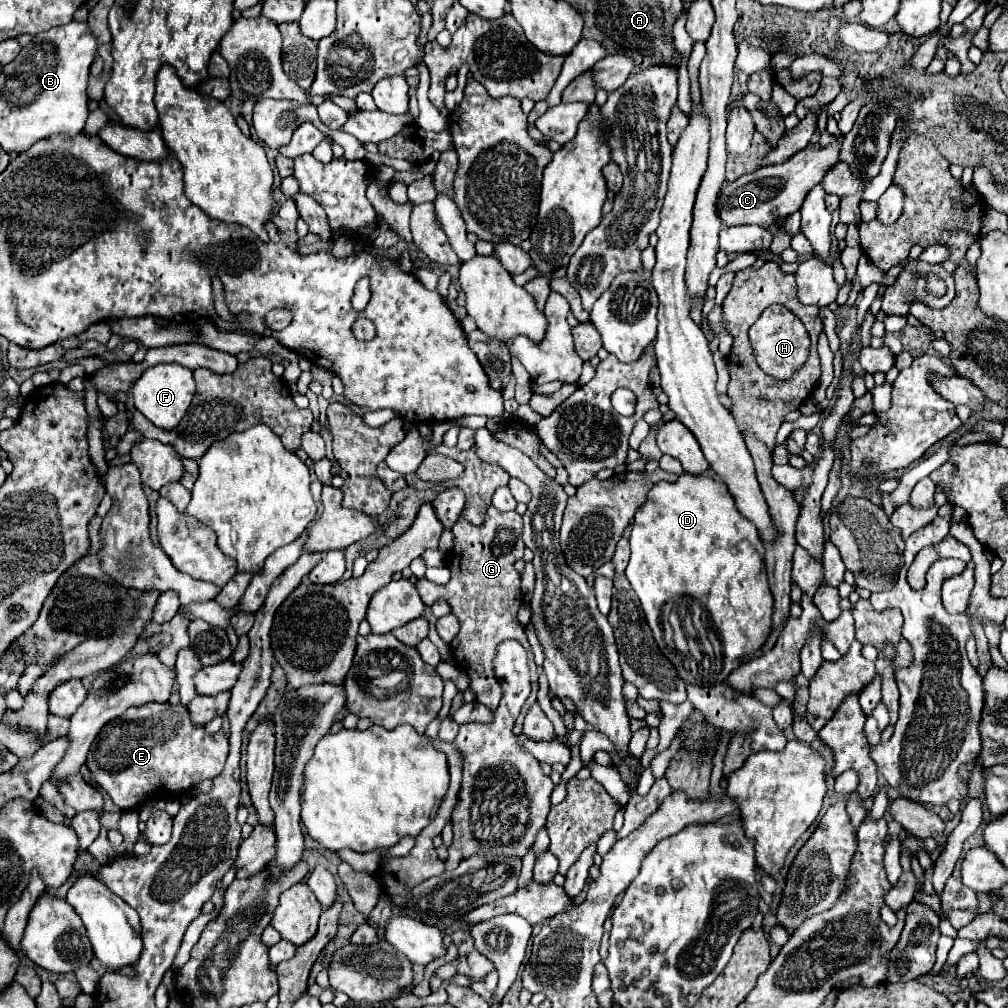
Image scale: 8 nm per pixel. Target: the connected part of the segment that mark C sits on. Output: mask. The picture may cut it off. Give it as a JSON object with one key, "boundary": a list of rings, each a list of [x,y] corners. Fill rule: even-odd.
{"boundary":[[[834,137],[834,143],[826,149],[822,149],[820,145],[808,145],[806,149],[784,161],[784,165],[770,165],[766,169],[756,169],[754,173],[742,175],[734,183],[726,185],[720,193],[718,211],[722,223],[724,225],[754,223],[768,227],[774,221],[792,215],[794,211],[800,209],[806,193],[824,179],[824,173],[832,169],[834,163],[838,163],[838,151],[840,151],[840,143]]]}

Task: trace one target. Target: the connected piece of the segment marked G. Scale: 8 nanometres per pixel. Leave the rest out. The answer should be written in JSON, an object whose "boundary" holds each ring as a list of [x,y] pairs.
{"boundary":[[[488,507],[486,521],[482,527],[472,527],[468,521],[462,517],[456,521],[452,527],[454,535],[454,547],[452,547],[452,557],[460,565],[462,571],[468,571],[468,577],[458,577],[452,575],[452,579],[446,585],[432,585],[426,579],[416,581],[416,589],[424,601],[424,605],[434,605],[436,601],[446,601],[452,609],[452,613],[460,621],[460,631],[452,639],[450,649],[452,649],[452,659],[454,663],[470,677],[470,689],[476,695],[476,701],[488,707],[490,711],[496,709],[500,703],[502,691],[500,683],[496,681],[492,673],[492,657],[496,653],[496,645],[504,639],[516,639],[524,645],[528,651],[531,693],[522,707],[522,713],[518,715],[518,721],[514,723],[514,733],[522,733],[522,721],[526,711],[532,707],[532,703],[537,702],[539,690],[537,665],[528,641],[524,627],[518,623],[516,613],[522,605],[522,591],[520,591],[520,575],[514,569],[514,563],[524,557],[524,541],[522,541],[522,517],[516,511],[500,513],[496,507]]]}

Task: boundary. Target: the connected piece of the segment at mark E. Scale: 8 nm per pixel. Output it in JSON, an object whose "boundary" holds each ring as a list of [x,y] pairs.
{"boundary":[[[146,703],[142,707],[130,707],[120,717],[108,721],[94,743],[90,745],[86,765],[92,773],[92,779],[112,797],[112,801],[122,809],[138,807],[144,801],[154,799],[166,799],[168,791],[164,783],[176,783],[176,798],[178,794],[192,788],[191,784],[198,784],[204,779],[214,779],[222,773],[224,763],[228,757],[228,737],[218,731],[214,735],[208,735],[204,729],[196,729],[190,723],[188,709],[182,705],[170,705],[170,703]]]}

